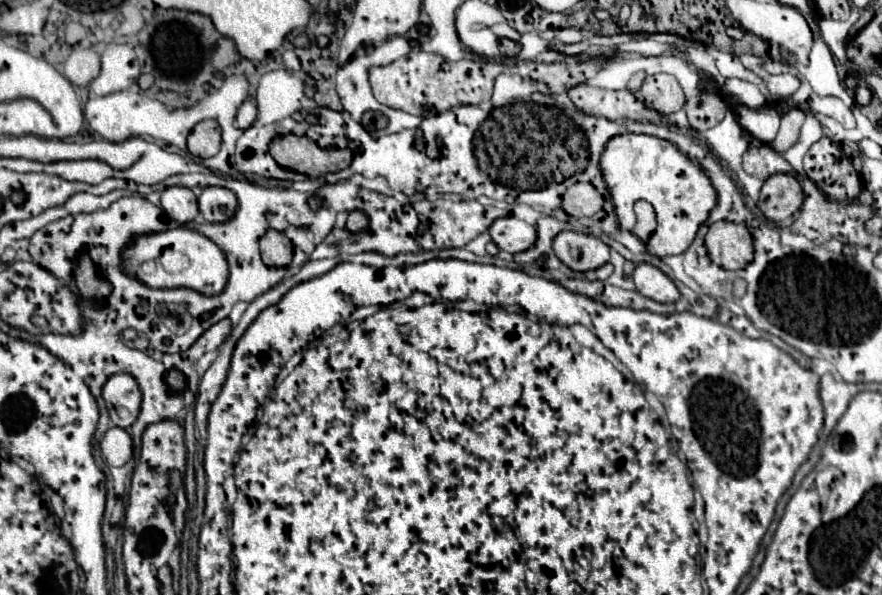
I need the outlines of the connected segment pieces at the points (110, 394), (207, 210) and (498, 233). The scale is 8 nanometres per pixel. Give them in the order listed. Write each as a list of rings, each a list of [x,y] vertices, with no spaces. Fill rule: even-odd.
[[[115,374],[107,380],[107,384],[103,386],[103,398],[107,402],[107,410],[111,420],[119,426],[119,428],[129,428],[141,408],[141,390],[139,384],[135,382],[135,378],[131,374]],[[117,408],[127,408],[129,416],[121,418],[117,414]]]
[[[219,186],[205,188],[199,196],[199,212],[207,222],[227,222],[237,210],[237,196]]]
[[[505,216],[505,218],[497,218],[489,230],[487,230],[493,238],[493,242],[509,252],[509,254],[515,254],[515,252],[523,252],[527,250],[529,246],[533,246],[537,234],[535,234],[535,226],[515,218],[515,216]]]

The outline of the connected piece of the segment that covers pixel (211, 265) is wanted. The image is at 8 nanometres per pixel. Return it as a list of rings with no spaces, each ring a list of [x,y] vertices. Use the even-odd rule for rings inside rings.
[[[179,226],[175,230],[141,234],[135,236],[129,246],[123,248],[121,260],[125,274],[137,278],[149,288],[191,288],[205,296],[221,294],[227,284],[227,260],[223,260],[221,248],[211,242],[207,236]],[[225,262],[225,276],[223,276]]]

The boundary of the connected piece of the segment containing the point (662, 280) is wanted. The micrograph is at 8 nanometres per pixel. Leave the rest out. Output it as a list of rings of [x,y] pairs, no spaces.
[[[637,264],[633,272],[633,282],[637,286],[637,292],[641,292],[643,296],[655,302],[671,304],[671,302],[677,302],[681,296],[673,280],[669,280],[659,268],[651,264]]]

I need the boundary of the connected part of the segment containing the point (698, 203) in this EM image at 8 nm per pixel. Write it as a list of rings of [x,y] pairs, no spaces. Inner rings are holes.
[[[615,136],[601,156],[601,170],[611,190],[621,230],[633,230],[635,202],[645,200],[653,206],[657,228],[647,242],[647,250],[655,256],[673,256],[685,252],[697,236],[699,226],[707,222],[709,212],[717,204],[717,190],[713,190],[713,184],[709,182],[705,170],[669,140],[657,136]]]

